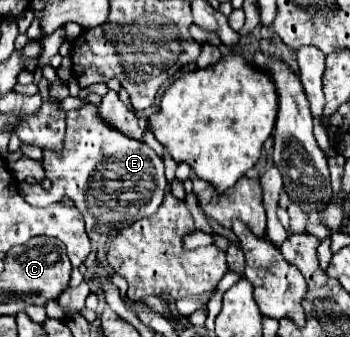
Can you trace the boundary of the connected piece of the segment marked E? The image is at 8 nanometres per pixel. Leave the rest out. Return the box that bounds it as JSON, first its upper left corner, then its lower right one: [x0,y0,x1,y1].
[18,103,168,233]

